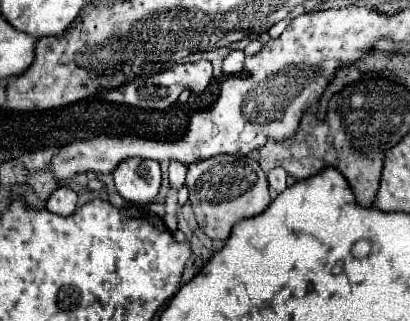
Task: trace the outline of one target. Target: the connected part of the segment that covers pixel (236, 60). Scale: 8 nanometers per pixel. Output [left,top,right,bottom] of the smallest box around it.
[223,50,245,74]

